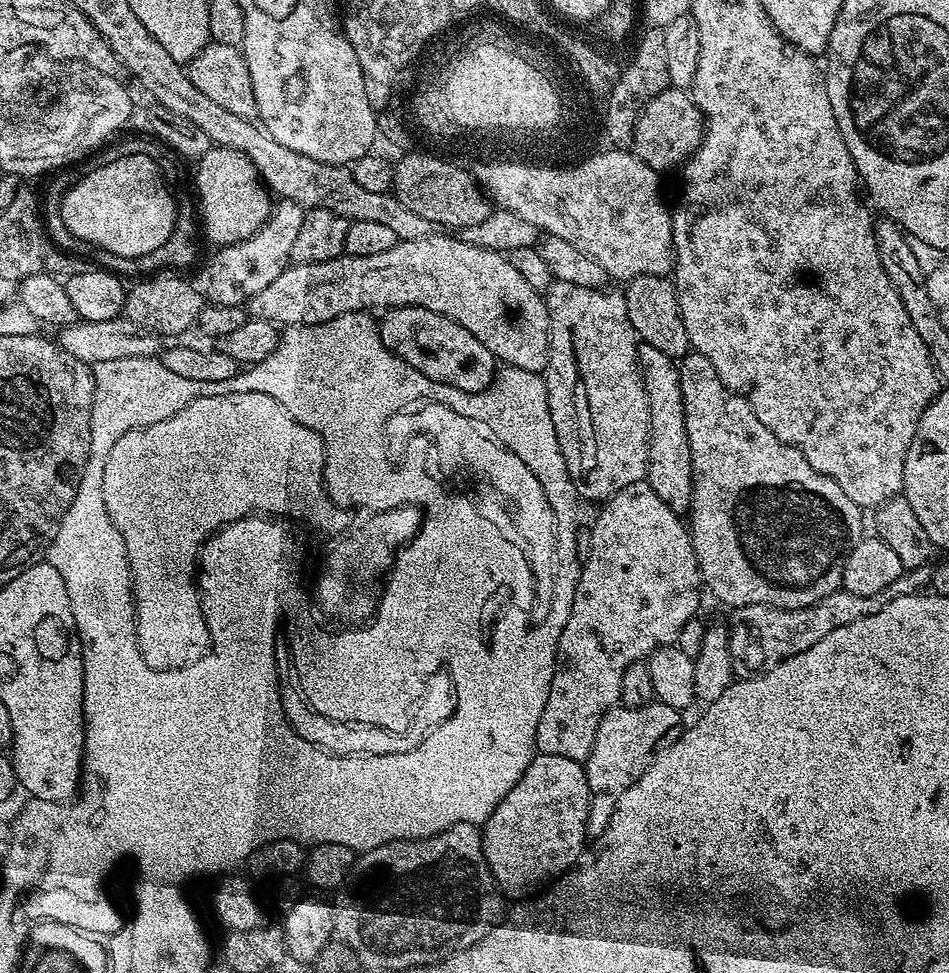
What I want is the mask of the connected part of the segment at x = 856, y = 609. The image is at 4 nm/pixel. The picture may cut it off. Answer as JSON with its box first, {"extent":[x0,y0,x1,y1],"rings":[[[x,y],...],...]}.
{"extent":[728,563,932,680],"rings":[[[931,563],[907,569],[898,579],[890,582],[890,586],[886,586],[884,592],[873,596],[850,594],[841,590],[822,598],[817,604],[798,610],[786,610],[761,604],[751,604],[745,608],[735,609],[731,613],[732,624],[730,623],[728,628],[733,677],[749,680],[774,670],[774,666],[786,662],[786,658],[794,658],[794,654],[802,654],[802,650],[810,650],[810,646],[814,646],[814,642],[819,642],[821,638],[826,638],[830,630],[838,630],[838,626],[850,626],[850,622],[858,622],[858,618],[878,614],[878,610],[894,602],[894,598],[923,593],[931,585],[932,570]]]}

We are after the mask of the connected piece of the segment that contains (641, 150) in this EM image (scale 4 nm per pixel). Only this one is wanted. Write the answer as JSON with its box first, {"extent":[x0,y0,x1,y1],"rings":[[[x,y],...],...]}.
{"extent":[636,87,704,172],"rings":[[[666,87],[645,101],[636,117],[637,157],[657,172],[681,167],[704,140],[704,115],[687,89]]]}

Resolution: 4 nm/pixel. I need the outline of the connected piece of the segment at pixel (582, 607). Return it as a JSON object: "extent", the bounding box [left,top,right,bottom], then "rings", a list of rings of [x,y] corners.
{"extent":[536,479,702,761],"rings":[[[647,479],[633,482],[630,486],[625,486],[623,490],[618,490],[610,499],[603,501],[600,513],[596,516],[596,521],[590,524],[592,530],[592,545],[590,554],[583,557],[578,586],[574,590],[574,602],[570,610],[570,618],[560,635],[558,650],[556,651],[556,669],[554,670],[554,682],[550,686],[550,694],[546,698],[546,706],[542,710],[542,718],[538,718],[538,734],[536,735],[537,753],[558,754],[558,758],[570,758],[571,760],[585,761],[588,759],[590,750],[594,746],[594,734],[598,734],[598,726],[602,718],[610,709],[620,704],[620,695],[622,694],[622,676],[626,670],[637,662],[647,661],[650,653],[655,648],[667,648],[675,645],[678,634],[682,634],[682,626],[686,622],[697,619],[700,608],[700,592],[702,593],[702,581],[700,579],[700,567],[698,558],[694,550],[692,533],[689,525],[682,521],[681,513],[670,510],[658,494],[649,486]]]}

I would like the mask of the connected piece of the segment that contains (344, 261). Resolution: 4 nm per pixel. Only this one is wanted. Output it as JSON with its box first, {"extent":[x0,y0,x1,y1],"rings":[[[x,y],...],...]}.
{"extent":[246,234,550,373],"rings":[[[437,234],[413,240],[397,240],[390,250],[383,254],[370,254],[370,258],[339,256],[330,262],[313,264],[292,264],[266,290],[250,298],[246,305],[249,317],[269,320],[277,326],[294,324],[321,324],[330,322],[342,314],[366,312],[389,308],[425,308],[434,310],[458,326],[466,326],[486,350],[496,355],[501,365],[543,373],[548,360],[550,334],[548,333],[548,310],[545,297],[526,283],[526,278],[510,266],[507,255],[494,250],[479,248],[462,242],[452,234]]]}

